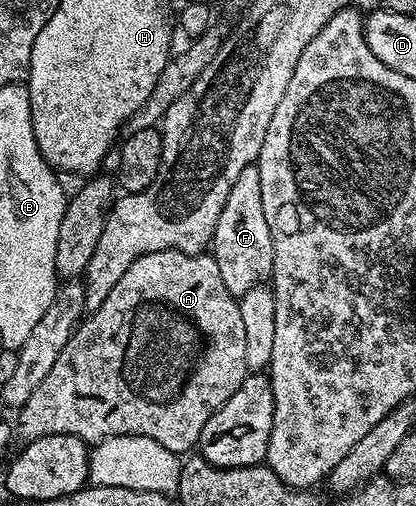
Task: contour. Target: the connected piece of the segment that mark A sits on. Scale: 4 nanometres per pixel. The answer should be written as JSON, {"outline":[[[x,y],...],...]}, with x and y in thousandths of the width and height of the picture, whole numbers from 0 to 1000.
{"outline":[[[425,494],[361,498],[351,506],[332,506],[332,514],[322,514],[322,522],[303,530],[303,538],[293,538],[293,553],[284,553],[284,561],[264,569],[264,585],[255,585],[255,593],[245,593],[245,601],[185,644],[159,688],[149,688],[139,711],[130,711],[130,727],[120,727],[111,751],[101,751],[91,767],[82,767],[72,791],[63,791],[63,798],[48,804],[43,858],[46,864],[50,858],[58,870],[132,858],[175,858],[214,877],[233,877],[252,866],[284,864],[291,858],[327,858],[375,870],[392,885],[442,901],[459,891],[452,889],[459,881],[464,887],[478,875],[486,846],[495,846],[495,830],[505,830],[505,822],[514,822],[514,814],[524,814],[524,806],[534,806],[534,798],[543,798],[543,791],[553,791],[553,783],[572,775],[596,737],[601,733],[591,719],[591,654],[582,640],[577,599],[570,583],[553,579],[543,561],[534,561],[534,538],[524,538],[524,522],[510,512],[507,500],[450,502]]]}

